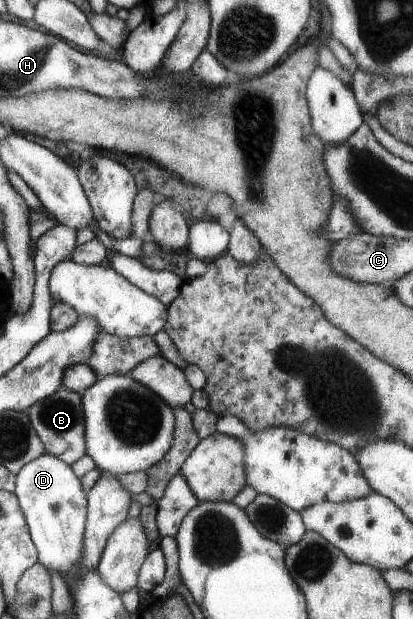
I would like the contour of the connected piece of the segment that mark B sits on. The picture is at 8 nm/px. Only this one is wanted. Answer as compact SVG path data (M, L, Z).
M59 386L49 397L31 403L25 411L29 421L43 444L47 455L57 457L59 461L71 465L85 455L85 437L83 437L83 409L81 394Z

